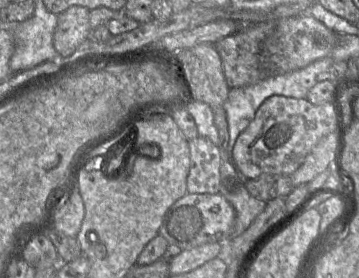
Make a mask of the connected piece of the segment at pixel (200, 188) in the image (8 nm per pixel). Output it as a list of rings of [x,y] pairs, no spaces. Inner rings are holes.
[[[198,136],[188,141],[190,169],[187,176],[187,192],[193,194],[217,194],[220,189],[221,155],[217,145]]]

